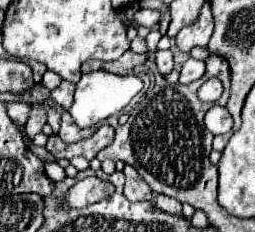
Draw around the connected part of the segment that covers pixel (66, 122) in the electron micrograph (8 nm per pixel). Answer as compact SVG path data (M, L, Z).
M67 112L61 116L61 140L63 142L77 142L81 138L89 138L89 134L93 134L95 130L97 130L95 126L79 128Z

